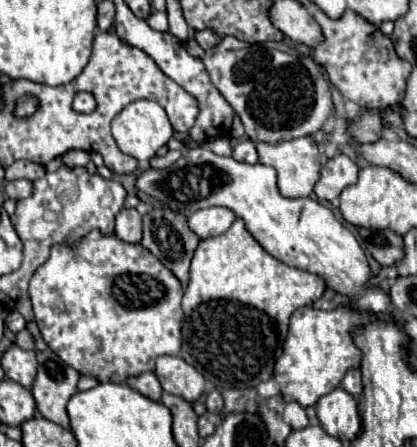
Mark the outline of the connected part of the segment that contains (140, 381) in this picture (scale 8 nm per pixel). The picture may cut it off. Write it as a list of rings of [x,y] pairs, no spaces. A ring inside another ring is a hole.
[[[141,373],[141,375],[129,377],[127,379],[127,385],[133,387],[135,391],[139,391],[141,395],[153,399],[153,401],[159,401],[161,399],[161,393],[163,393],[163,389],[161,389],[155,373]]]

